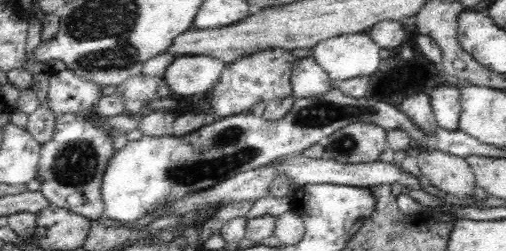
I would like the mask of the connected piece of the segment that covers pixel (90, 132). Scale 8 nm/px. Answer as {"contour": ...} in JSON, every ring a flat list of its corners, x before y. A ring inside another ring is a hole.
{"contour":[[70,67,50,74,47,103,56,116,56,126,52,138,40,149,37,168,40,192,54,206,98,220,104,216,101,184,114,156,110,128,96,126,90,120,92,116,98,116,94,106,102,98,102,85,81,77]]}

